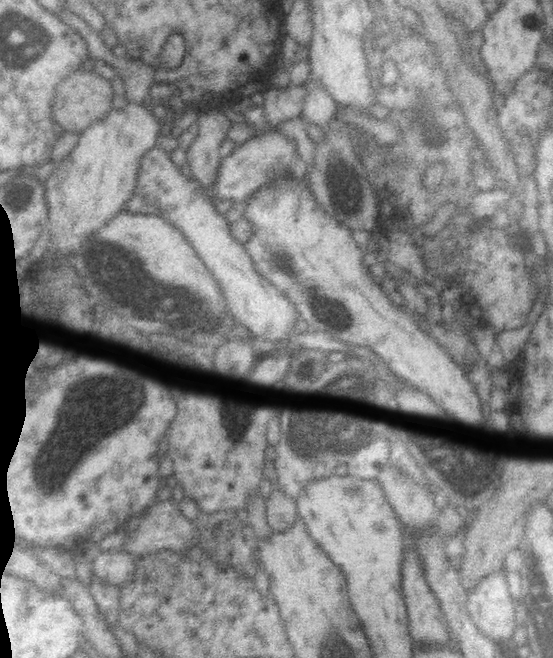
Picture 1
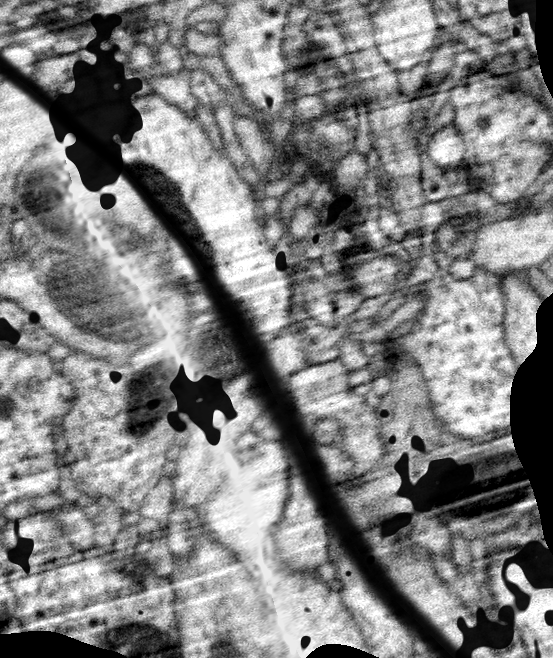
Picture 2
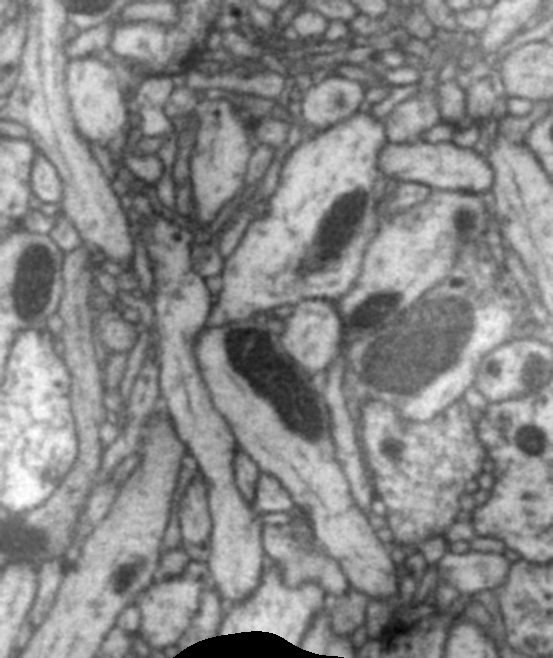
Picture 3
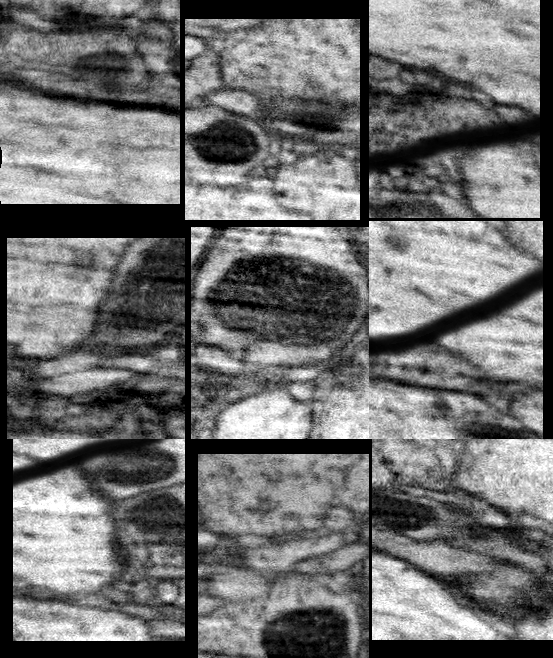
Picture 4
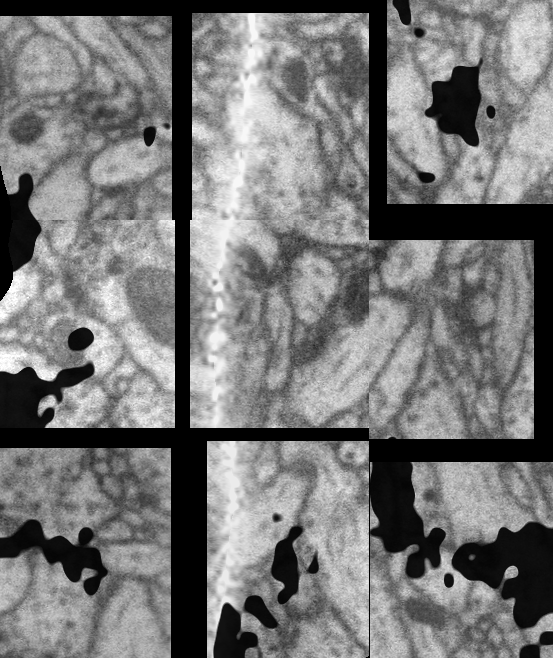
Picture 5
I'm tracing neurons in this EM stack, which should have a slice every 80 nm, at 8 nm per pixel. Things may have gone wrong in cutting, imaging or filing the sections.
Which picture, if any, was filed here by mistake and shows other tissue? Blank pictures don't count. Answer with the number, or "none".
4

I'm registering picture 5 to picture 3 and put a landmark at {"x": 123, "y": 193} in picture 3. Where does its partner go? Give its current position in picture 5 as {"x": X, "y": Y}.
{"x": 502, "y": 126}

